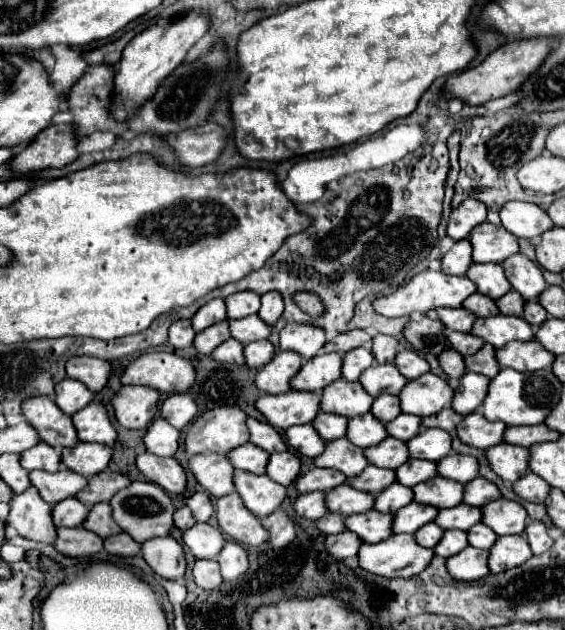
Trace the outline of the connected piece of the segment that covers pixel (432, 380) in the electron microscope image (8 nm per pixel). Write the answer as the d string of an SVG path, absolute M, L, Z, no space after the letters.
M425 373L419 379L407 381L407 385L401 389L401 411L417 417L435 415L443 407L451 405L451 393L453 389L445 379Z

